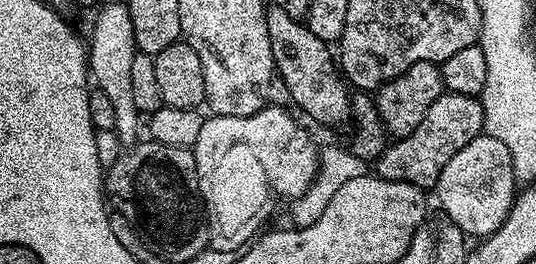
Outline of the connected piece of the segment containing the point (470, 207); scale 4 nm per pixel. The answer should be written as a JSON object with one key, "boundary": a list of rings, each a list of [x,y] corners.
{"boundary":[[[482,134],[474,138],[474,142],[462,146],[462,150],[450,158],[448,167],[452,176],[451,223],[459,226],[468,238],[483,238],[496,232],[498,226],[506,222],[512,202],[518,195],[518,181],[510,150],[506,150],[506,145],[498,142],[498,138]]]}

